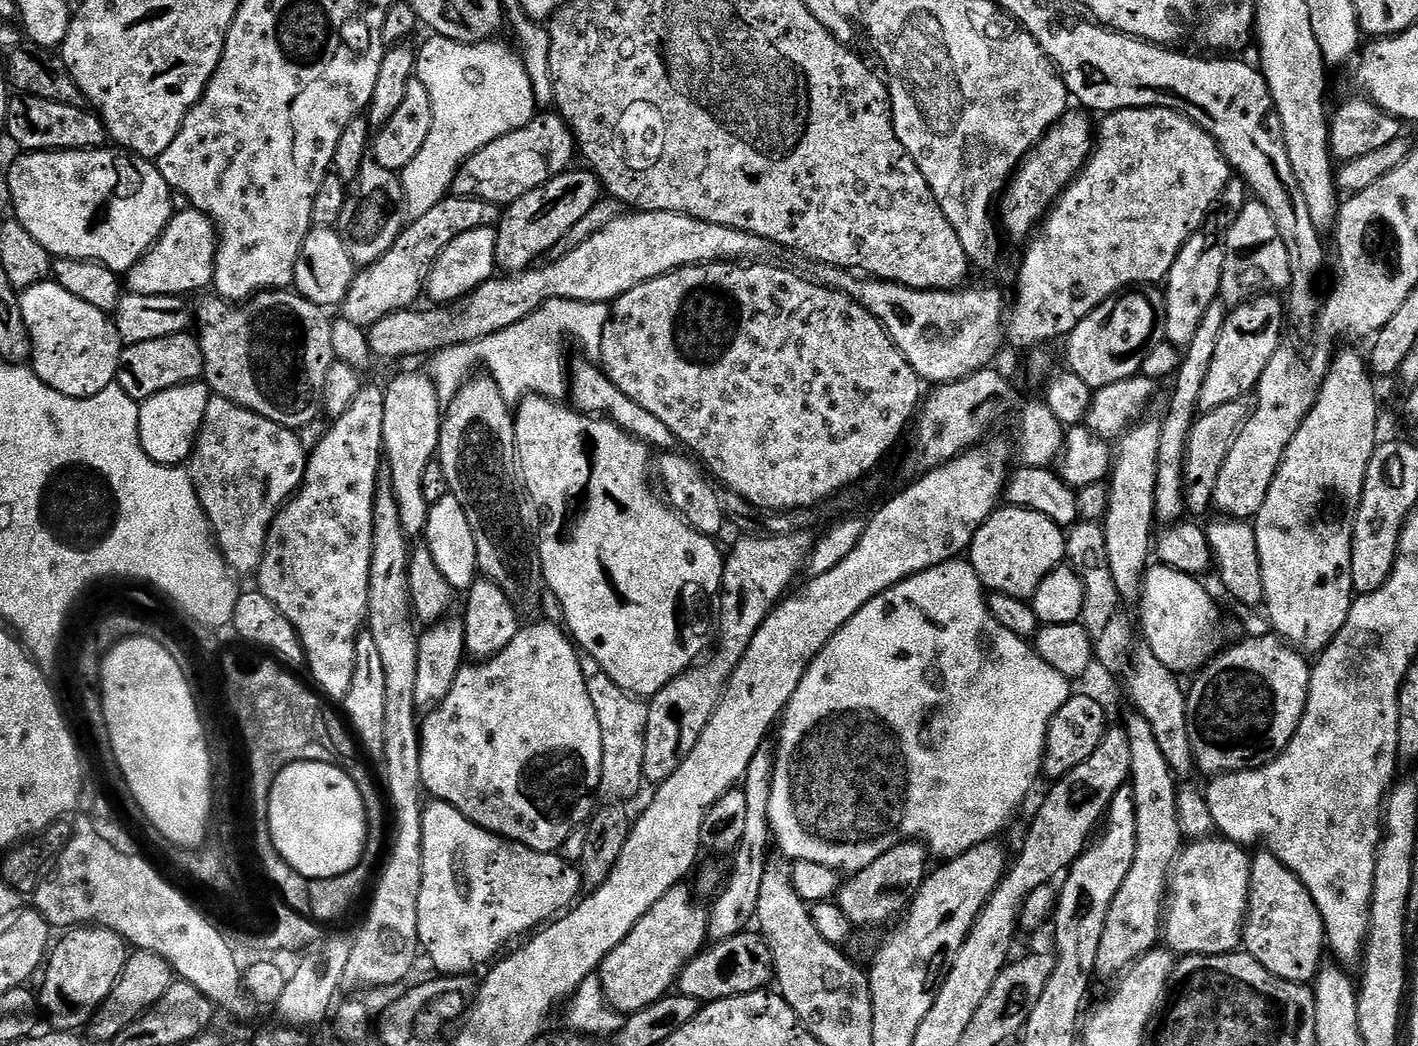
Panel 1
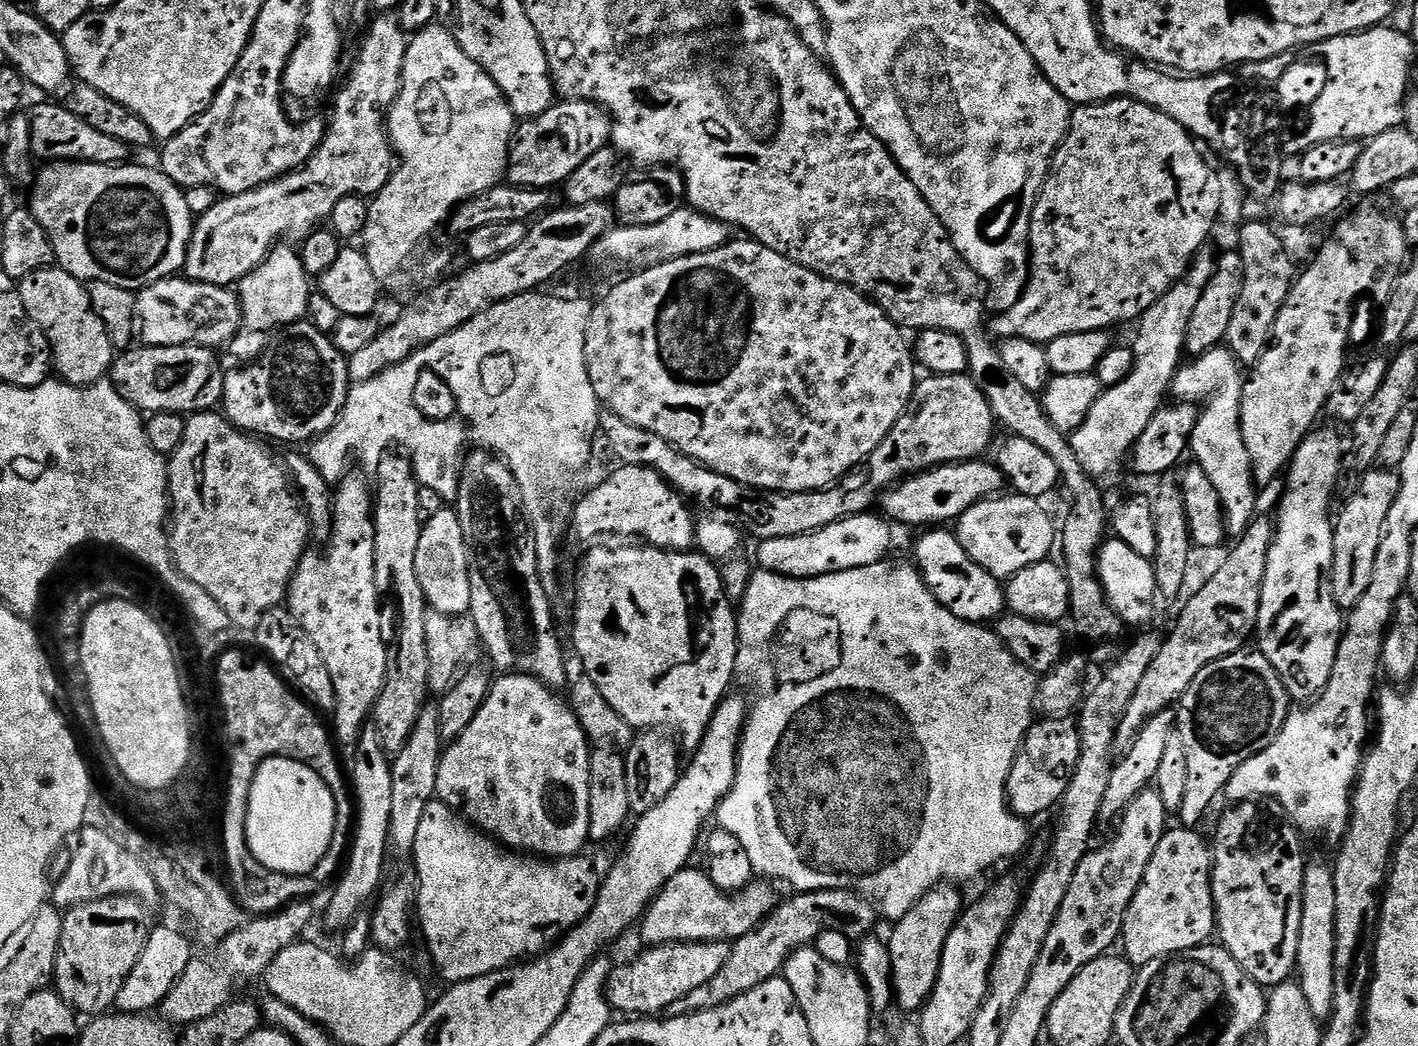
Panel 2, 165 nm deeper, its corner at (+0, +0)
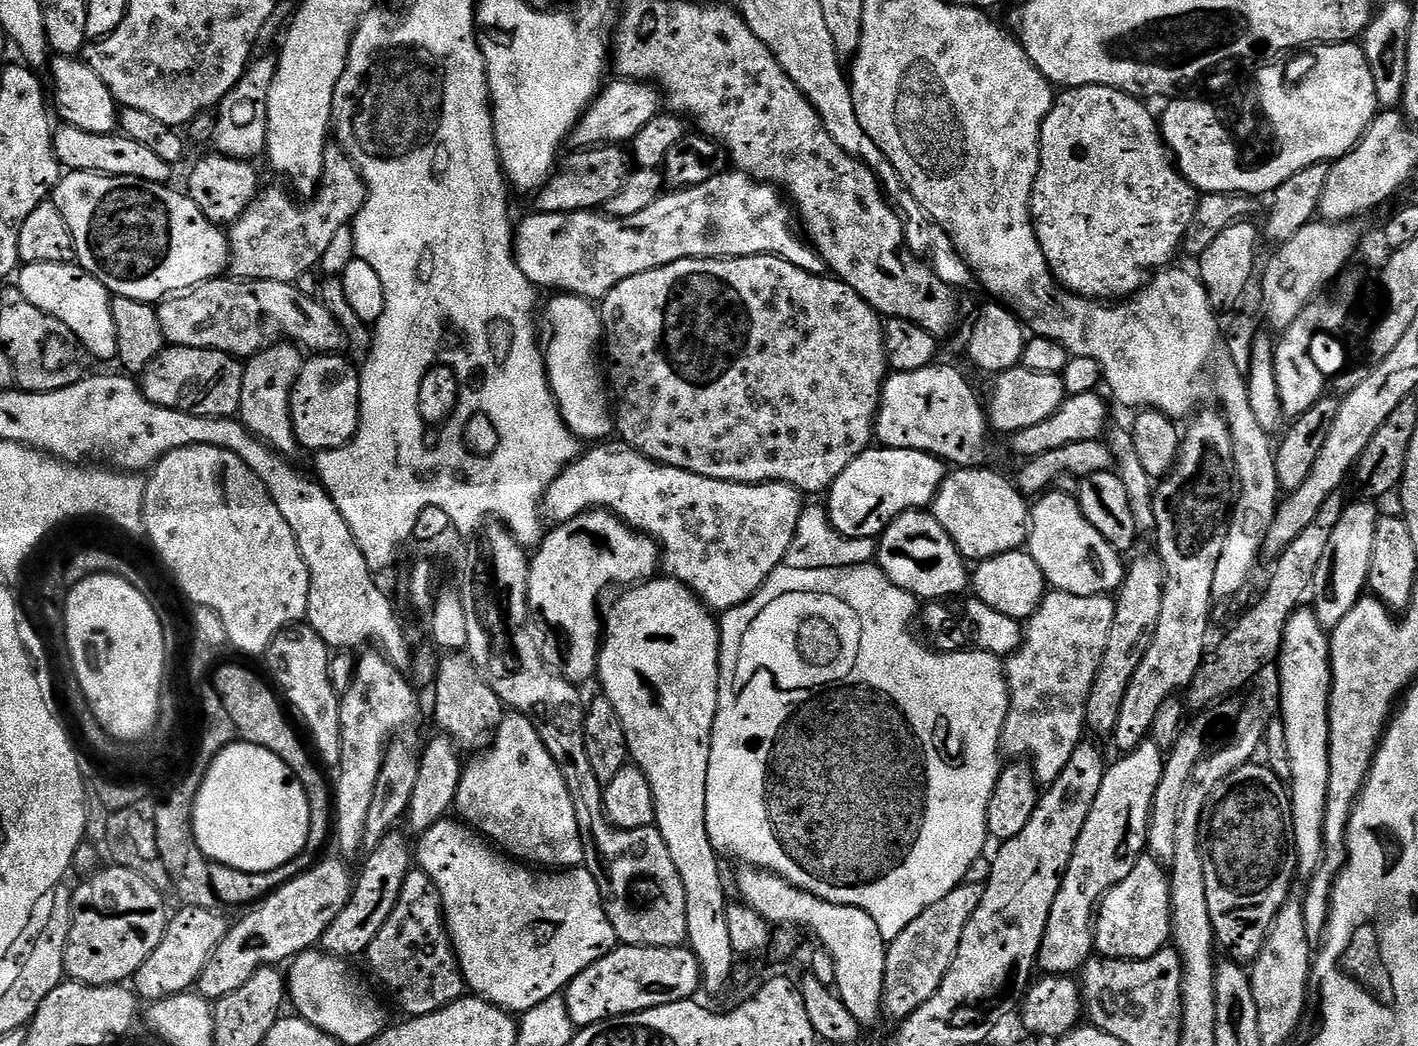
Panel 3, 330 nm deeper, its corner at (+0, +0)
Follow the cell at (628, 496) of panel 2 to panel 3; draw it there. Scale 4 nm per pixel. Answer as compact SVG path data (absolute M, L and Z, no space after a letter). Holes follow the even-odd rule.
M584 512L565 524L555 525L541 540L539 548L531 553L528 565L528 610L535 623L537 620L538 623L544 624L545 641L543 640L542 651L554 665L555 671L577 686L583 685L583 680L588 680L591 676L593 679L598 672L602 643L602 612L600 616L599 610L596 609L600 595L611 584L635 586L653 579L661 568L659 544L641 532L635 532L612 512Z

